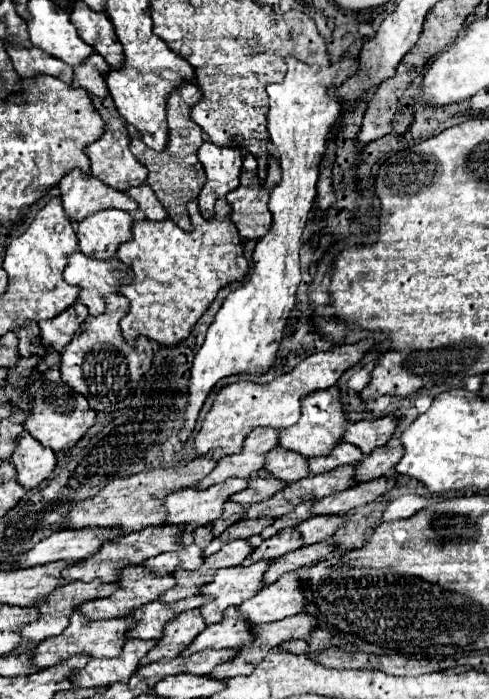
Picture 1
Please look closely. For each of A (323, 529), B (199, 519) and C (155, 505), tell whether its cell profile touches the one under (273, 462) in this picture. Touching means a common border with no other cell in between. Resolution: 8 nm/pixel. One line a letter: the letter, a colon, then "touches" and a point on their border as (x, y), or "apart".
A: apart
B: apart
C: apart

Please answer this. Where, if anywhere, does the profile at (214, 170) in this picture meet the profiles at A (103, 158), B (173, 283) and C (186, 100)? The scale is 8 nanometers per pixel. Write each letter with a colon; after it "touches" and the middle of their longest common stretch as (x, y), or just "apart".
A: apart
B: touches (214, 210)
C: touches (203, 169)

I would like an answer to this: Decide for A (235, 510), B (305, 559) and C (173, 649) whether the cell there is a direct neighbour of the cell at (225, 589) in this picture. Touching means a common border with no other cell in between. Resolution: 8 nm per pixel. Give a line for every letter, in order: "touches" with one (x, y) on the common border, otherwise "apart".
A: apart
B: touches (265, 572)
C: touches (203, 617)

